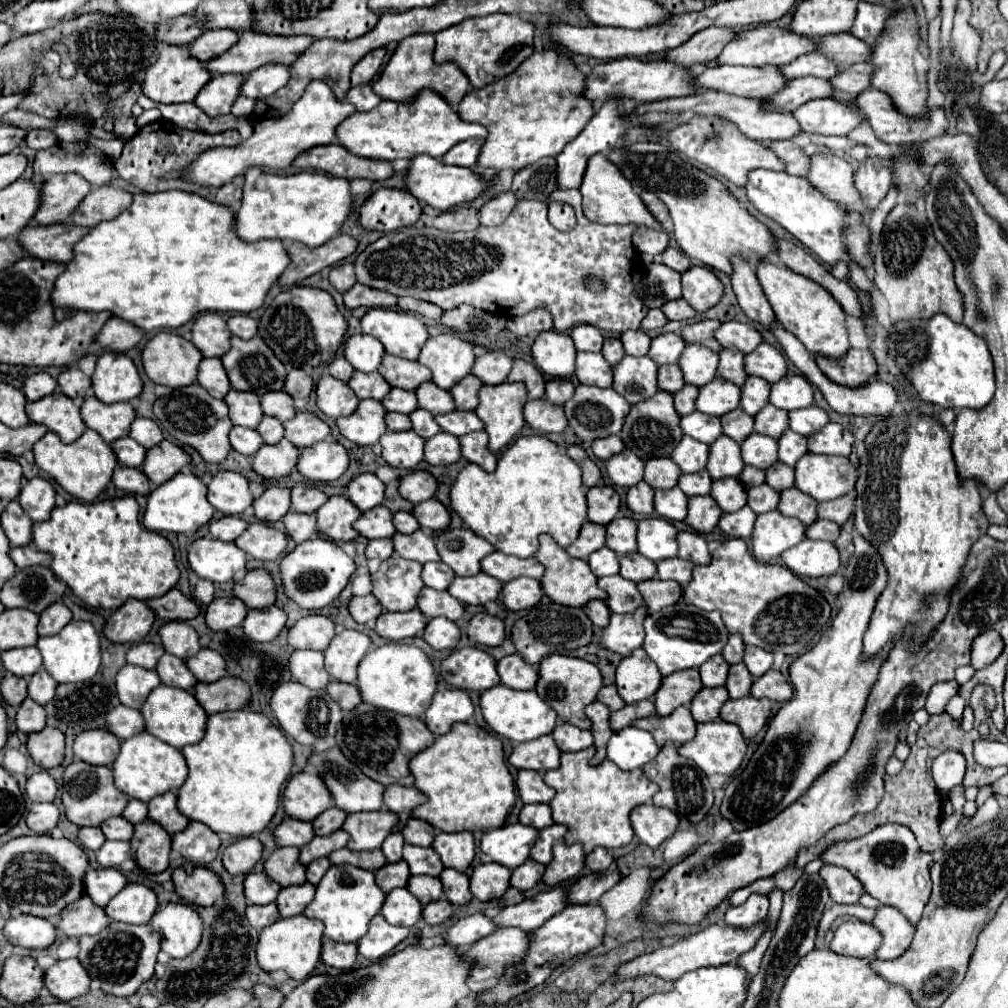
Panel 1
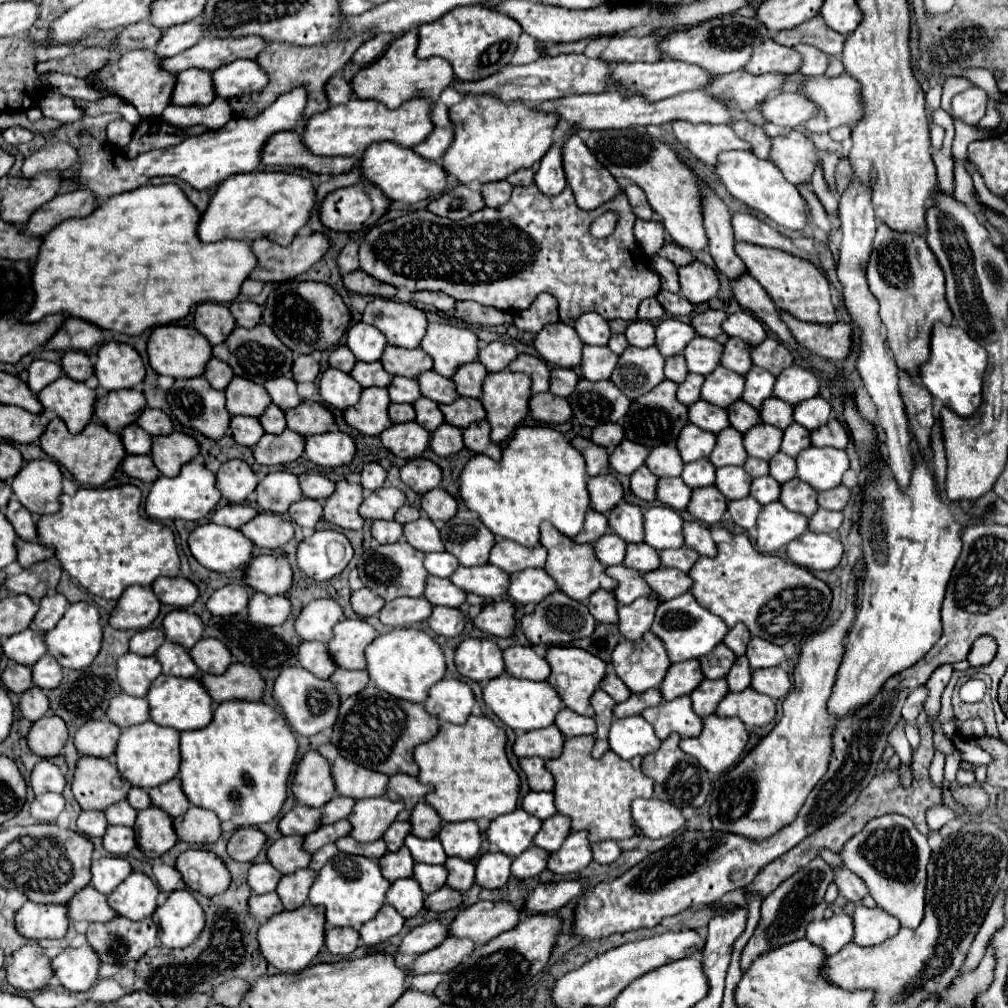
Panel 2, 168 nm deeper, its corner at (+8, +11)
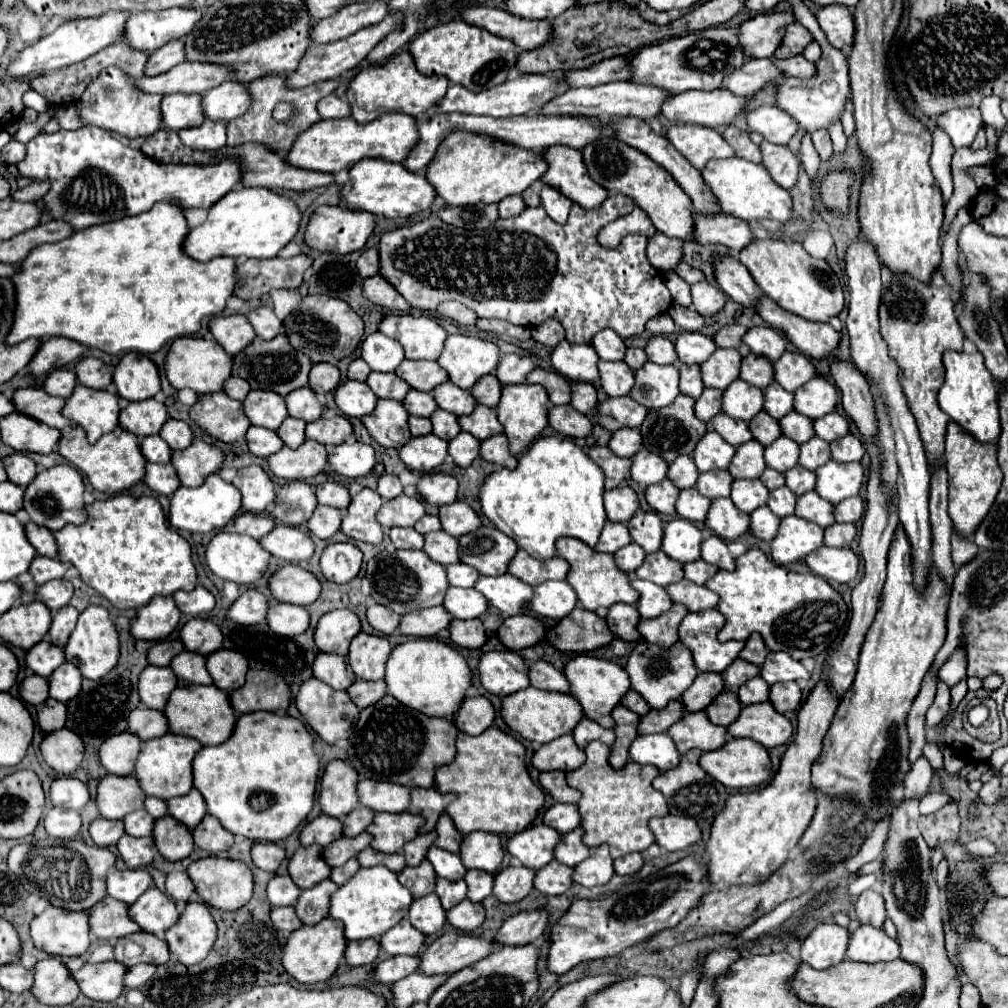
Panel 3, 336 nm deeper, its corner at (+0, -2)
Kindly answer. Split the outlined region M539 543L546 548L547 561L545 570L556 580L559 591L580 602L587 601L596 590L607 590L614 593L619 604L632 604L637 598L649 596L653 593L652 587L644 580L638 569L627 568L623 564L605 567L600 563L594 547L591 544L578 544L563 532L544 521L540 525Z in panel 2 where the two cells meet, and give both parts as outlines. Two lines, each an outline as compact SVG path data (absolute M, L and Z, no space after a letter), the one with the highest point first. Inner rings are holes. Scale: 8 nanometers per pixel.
M549 521L541 523L539 529L539 543L547 551L545 570L553 580L556 580L559 591L580 602L586 602L596 590L604 589L614 593L617 582L605 572L606 567L596 557L593 545L576 543L572 538L558 531Z
M619 564L606 567L605 572L617 582L614 596L619 604L632 604L637 598L653 593L652 587L644 580L643 574L638 569L627 568Z

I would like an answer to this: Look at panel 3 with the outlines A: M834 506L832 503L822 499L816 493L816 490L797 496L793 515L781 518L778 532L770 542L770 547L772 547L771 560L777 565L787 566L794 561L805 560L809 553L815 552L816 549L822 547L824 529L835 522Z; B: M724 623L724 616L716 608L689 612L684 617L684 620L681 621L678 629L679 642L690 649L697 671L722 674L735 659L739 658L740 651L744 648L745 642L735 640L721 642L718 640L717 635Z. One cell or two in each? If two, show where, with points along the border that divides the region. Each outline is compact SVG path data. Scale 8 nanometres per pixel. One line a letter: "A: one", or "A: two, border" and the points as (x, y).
A: two, border (793, 515), (795, 514), (815, 522), (823, 529)
B: one

